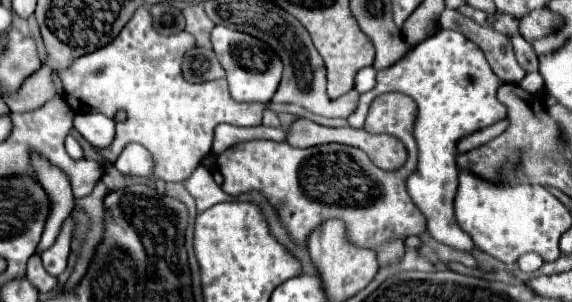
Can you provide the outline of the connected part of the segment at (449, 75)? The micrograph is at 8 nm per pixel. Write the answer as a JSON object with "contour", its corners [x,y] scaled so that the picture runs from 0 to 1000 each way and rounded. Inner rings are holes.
{"contour":[[[769,96],[762,116],[741,129],[710,189],[678,228],[661,235],[657,295],[629,315],[626,361],[608,387],[612,421],[633,427],[647,341],[654,321],[692,301],[717,315],[731,334],[731,560],[713,586],[710,619],[724,679],[745,719],[748,772],[759,798],[776,805],[790,825],[825,831],[829,805],[811,772],[794,719],[794,652],[801,626],[801,553],[797,553],[797,474],[853,414],[885,394],[881,348],[867,328],[874,262],[853,222],[846,175],[801,103]]]}

